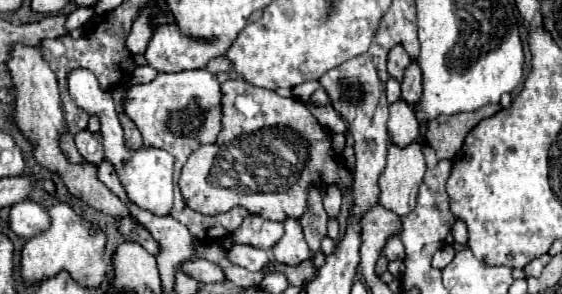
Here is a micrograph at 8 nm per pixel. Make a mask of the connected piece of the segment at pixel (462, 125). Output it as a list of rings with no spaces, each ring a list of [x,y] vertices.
[[[487,104],[475,112],[461,112],[453,116],[437,116],[427,124],[425,140],[437,152],[439,160],[455,158],[461,150],[465,136],[475,128],[481,120],[493,116],[501,110],[501,104]]]

